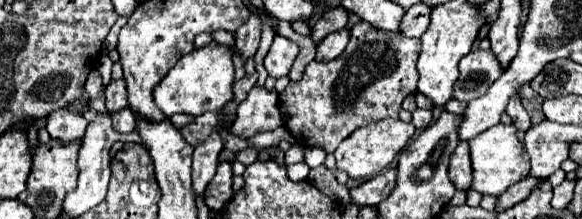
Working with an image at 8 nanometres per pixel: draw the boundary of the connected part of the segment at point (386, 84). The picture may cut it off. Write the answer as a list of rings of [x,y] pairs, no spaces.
[[[366,21],[356,23],[350,29],[348,45],[338,59],[328,61],[328,63],[312,61],[306,67],[302,81],[290,83],[286,87],[286,91],[280,97],[282,125],[290,131],[290,135],[296,139],[298,145],[320,147],[326,153],[332,153],[340,145],[340,141],[344,141],[348,135],[352,135],[358,127],[376,123],[386,117],[396,119],[398,111],[402,109],[404,97],[416,93],[418,51],[420,51],[420,39],[410,39],[410,37],[404,37],[402,33],[394,33],[394,31],[380,31]]]

